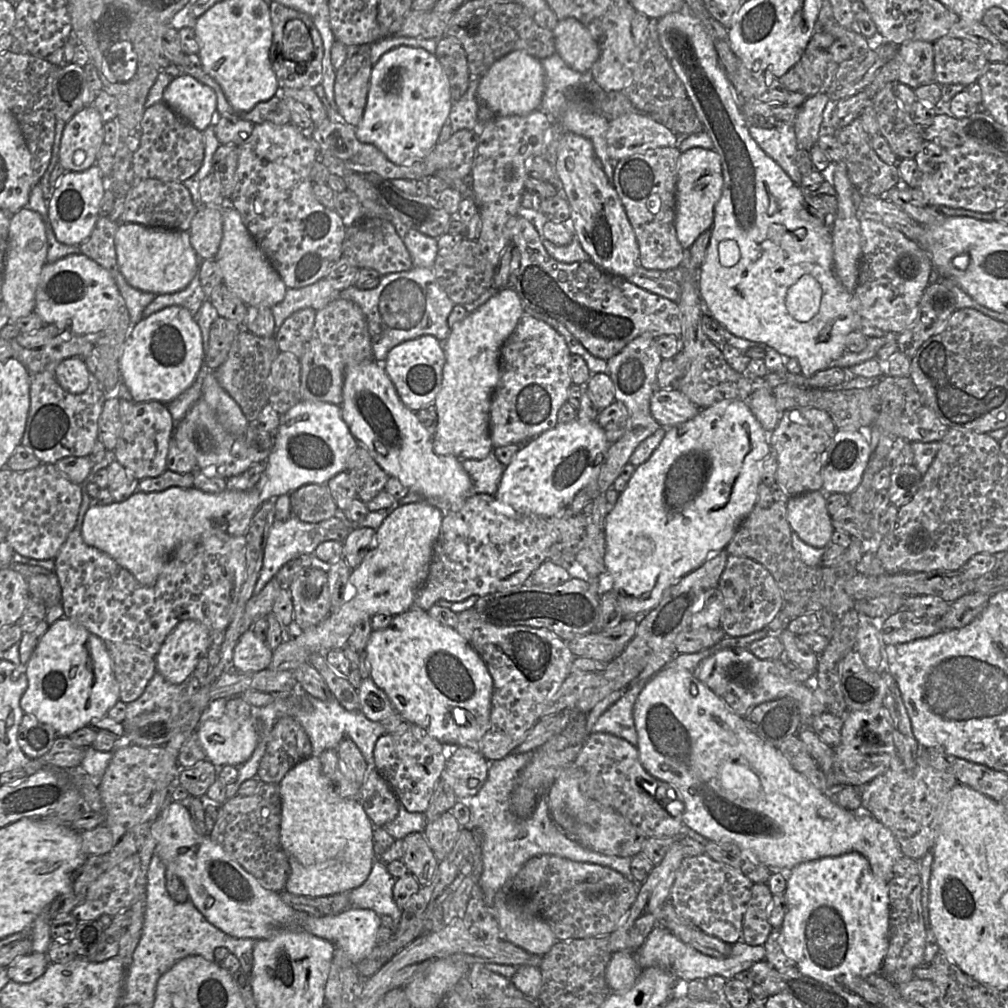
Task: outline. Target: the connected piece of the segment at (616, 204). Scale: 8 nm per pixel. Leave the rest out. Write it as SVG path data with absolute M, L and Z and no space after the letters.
M566 132L557 150L555 175L571 210L575 237L590 260L604 271L629 279L638 269L639 248L625 209L587 138Z

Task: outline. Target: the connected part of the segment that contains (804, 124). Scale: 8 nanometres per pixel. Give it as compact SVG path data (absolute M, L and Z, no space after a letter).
M826 93L808 97L798 108L794 131L799 149L810 151L820 137L823 113L830 101Z

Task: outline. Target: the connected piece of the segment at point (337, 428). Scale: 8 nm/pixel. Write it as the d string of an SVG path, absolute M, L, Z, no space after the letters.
M301 400L288 412L280 415L280 424L273 434L273 447L266 460L266 468L251 489L225 489L212 494L195 487L170 487L154 492L137 490L128 499L122 502L114 501L108 505L92 503L84 516L82 538L85 543L105 552L129 570L141 584L153 586L164 564L179 546L186 542L199 542L202 537L228 540L230 537L246 536L254 514L264 502L282 494L290 494L309 483L326 484L336 474L346 470L349 456L358 443L342 417L340 405Z

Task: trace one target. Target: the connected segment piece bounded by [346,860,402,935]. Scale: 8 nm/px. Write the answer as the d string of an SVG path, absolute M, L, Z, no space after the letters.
M375 860L365 882L346 893L351 907L371 909L378 915L390 916L393 920L391 935L395 933L402 915L402 909L393 897L396 880L388 872L385 863Z

